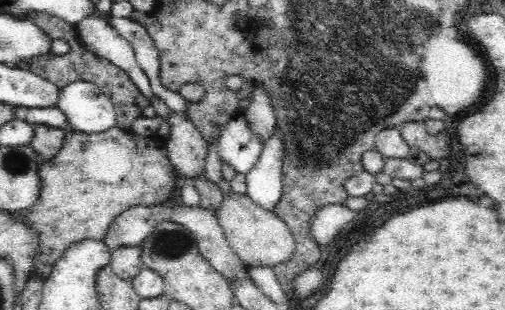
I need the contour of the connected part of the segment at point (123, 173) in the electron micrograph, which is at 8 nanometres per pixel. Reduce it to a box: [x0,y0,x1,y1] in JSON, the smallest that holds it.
[19,126,180,280]

